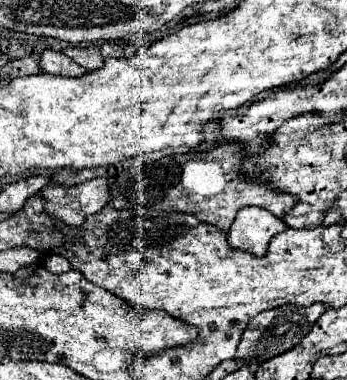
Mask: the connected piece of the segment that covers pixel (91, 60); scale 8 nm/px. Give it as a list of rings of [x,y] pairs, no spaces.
[[[69,47],[63,53],[67,53],[69,59],[73,59],[77,65],[85,67],[87,71],[97,71],[104,64],[99,47]]]

